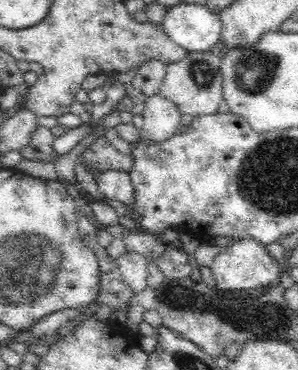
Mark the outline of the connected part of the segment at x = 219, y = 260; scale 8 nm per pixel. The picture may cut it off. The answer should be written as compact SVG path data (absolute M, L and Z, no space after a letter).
M250 236L229 239L220 253L211 260L210 266L216 285L222 290L267 288L282 274L278 260L266 250L263 243Z

